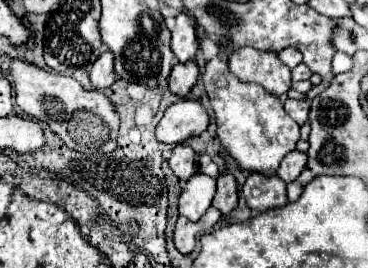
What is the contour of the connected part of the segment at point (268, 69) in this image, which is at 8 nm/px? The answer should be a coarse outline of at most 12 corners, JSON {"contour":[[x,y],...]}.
{"contour":[[242,47],[230,71],[272,95],[290,89],[290,69],[274,51]]}

